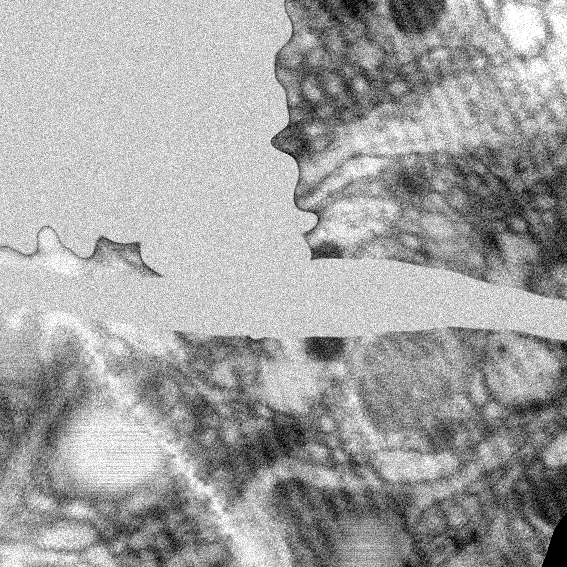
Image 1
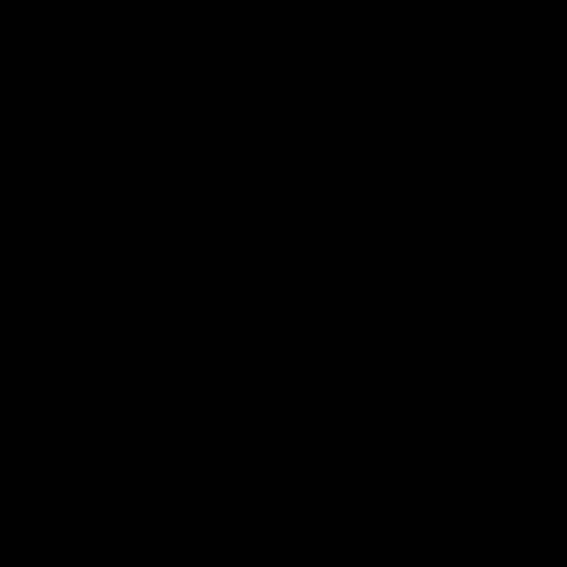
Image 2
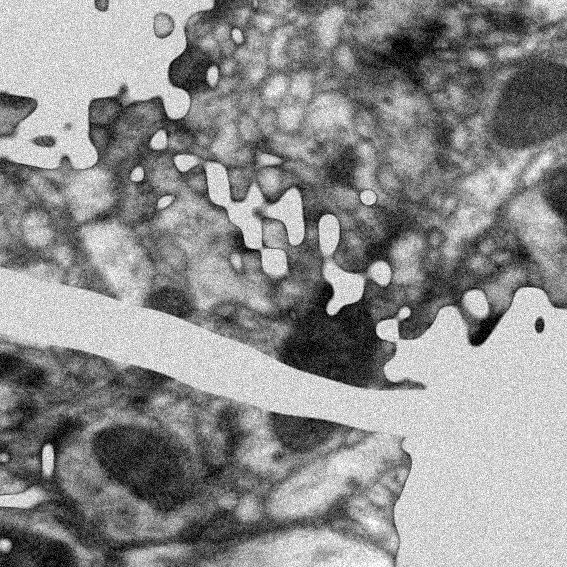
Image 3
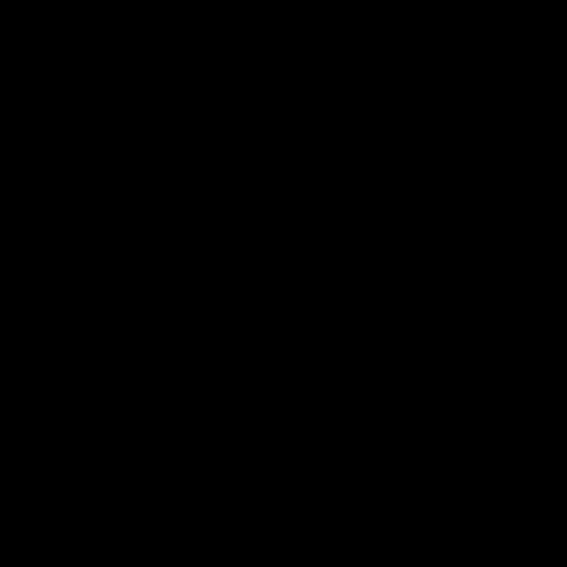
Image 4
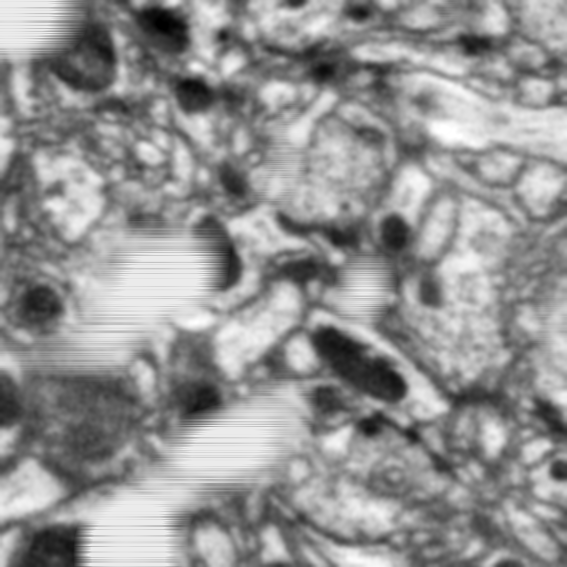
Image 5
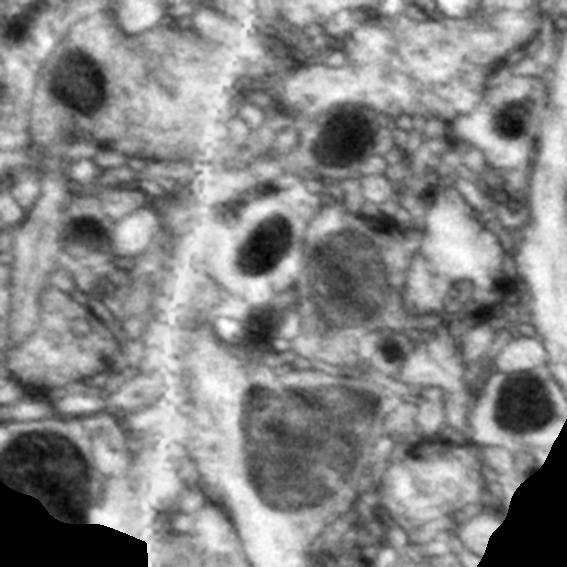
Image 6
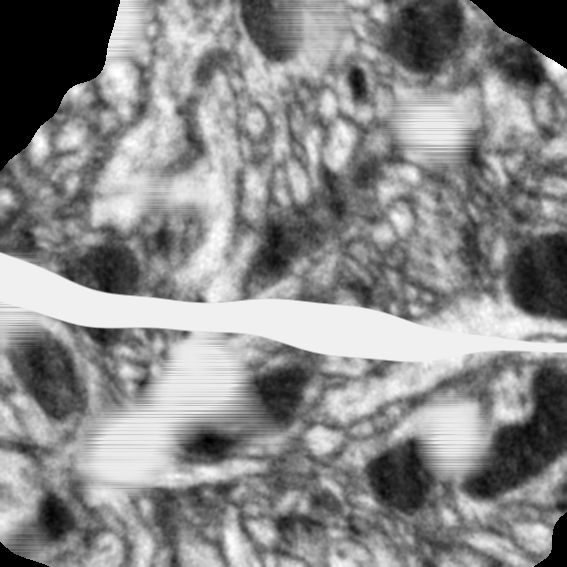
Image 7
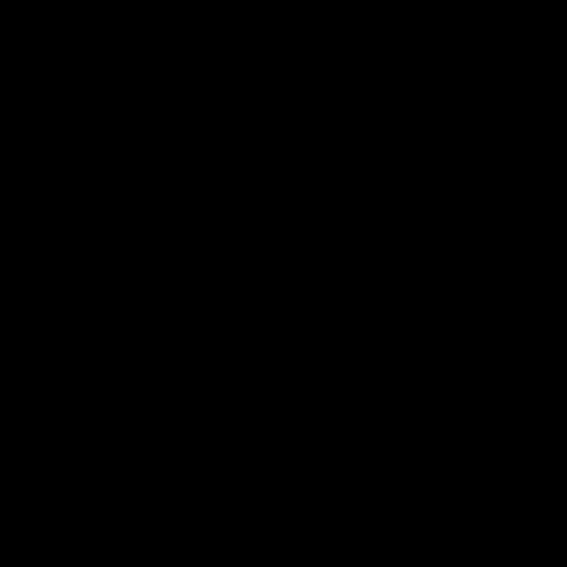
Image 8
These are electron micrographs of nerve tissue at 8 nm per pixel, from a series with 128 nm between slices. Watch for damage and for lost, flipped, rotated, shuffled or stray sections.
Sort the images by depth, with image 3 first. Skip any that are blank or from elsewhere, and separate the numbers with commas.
3, 7, 5, 6, 1

